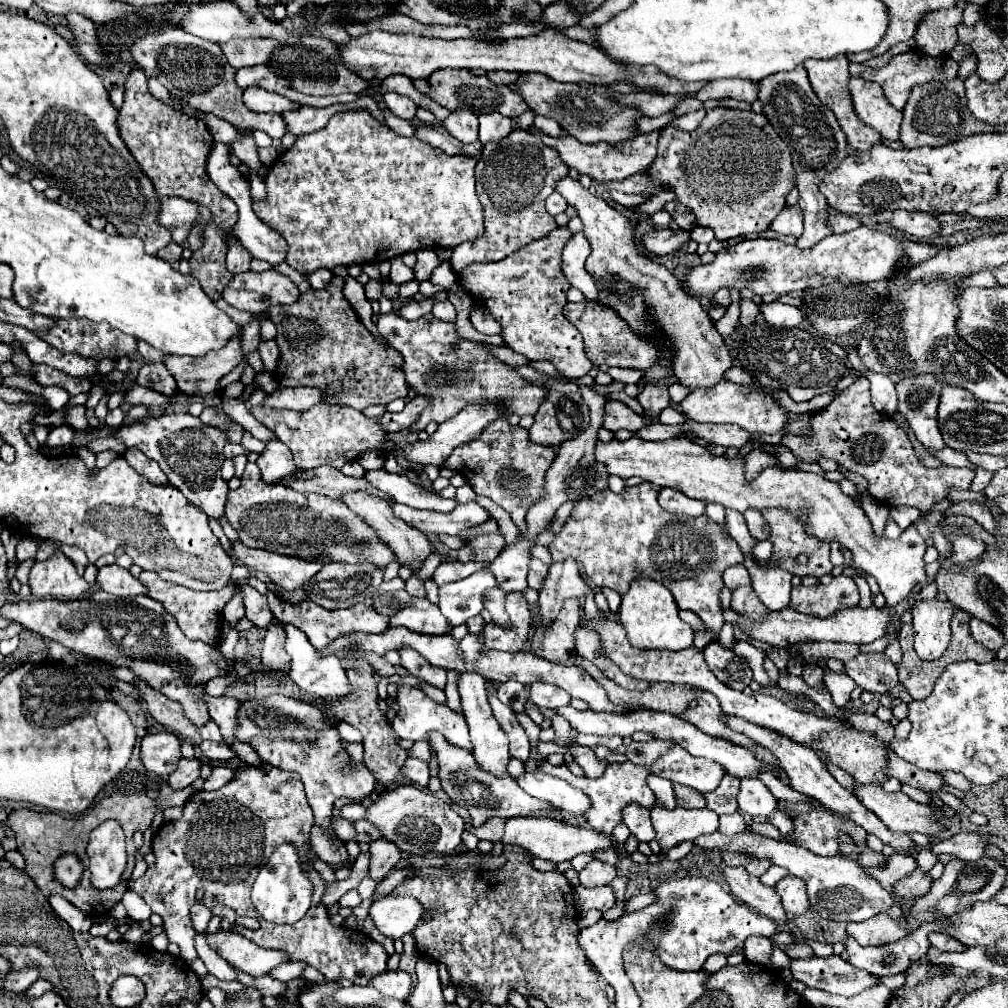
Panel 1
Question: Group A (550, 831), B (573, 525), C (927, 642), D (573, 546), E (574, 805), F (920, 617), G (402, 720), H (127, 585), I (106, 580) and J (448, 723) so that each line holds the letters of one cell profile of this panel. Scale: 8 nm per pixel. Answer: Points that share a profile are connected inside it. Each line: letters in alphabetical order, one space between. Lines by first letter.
A
B D
C F
E
G J
H I

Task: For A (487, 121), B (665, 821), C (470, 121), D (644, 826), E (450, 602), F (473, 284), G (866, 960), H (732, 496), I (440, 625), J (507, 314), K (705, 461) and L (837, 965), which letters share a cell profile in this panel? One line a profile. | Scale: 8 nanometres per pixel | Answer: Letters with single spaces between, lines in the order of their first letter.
A
B
C
D
E
F J
G
H K
I
L

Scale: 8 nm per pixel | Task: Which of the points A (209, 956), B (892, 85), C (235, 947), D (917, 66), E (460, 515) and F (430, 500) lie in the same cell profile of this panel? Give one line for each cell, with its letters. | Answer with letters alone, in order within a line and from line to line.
A
B D
C
E
F

